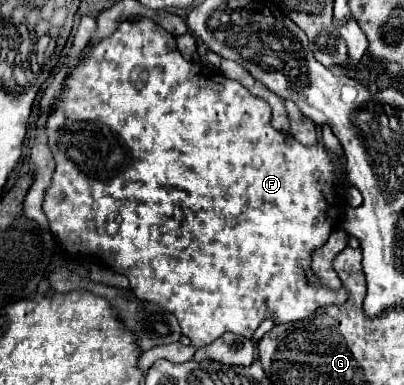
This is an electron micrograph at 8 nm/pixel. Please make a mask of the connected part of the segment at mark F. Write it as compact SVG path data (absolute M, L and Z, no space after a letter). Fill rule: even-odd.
M136 17L134 21L124 21L120 23L118 31L112 33L106 41L100 41L98 45L92 47L90 55L74 69L74 73L70 75L68 79L68 85L64 89L64 99L62 103L58 105L58 109L50 115L48 119L48 127L46 127L46 133L48 133L48 147L54 155L54 161L56 161L56 171L52 175L52 185L46 189L44 193L44 203L42 203L42 211L44 215L48 217L50 221L50 229L52 233L60 239L62 245L62 251L76 257L76 251L82 255L82 257L96 257L100 259L102 263L106 263L110 269L114 269L116 273L120 275L126 275L128 281L130 281L130 289L134 291L134 295L138 299L144 299L144 301L150 301L150 303L158 303L162 305L162 309L168 309L170 313L174 313L182 325L182 333L186 337L192 339L192 345L194 347L204 347L204 345L210 345L212 341L216 341L220 335L224 335L226 331L232 331L232 333L238 333L238 335L244 335L244 337L252 337L252 333L258 329L258 325L264 321L264 319L272 319L274 323L292 323L292 321L300 321L300 319L306 319L310 317L316 309L320 307L326 307L326 305L342 305L346 299L348 299L348 289L342 287L342 289L330 289L326 285L320 283L320 277L312 271L312 253L314 249L322 247L330 233L336 229L338 221L344 217L344 165L340 159L336 159L334 155L330 155L320 143L318 145L312 145L312 147L306 147L302 145L300 141L296 141L290 133L280 133L272 127L270 123L270 105L262 99L262 97L256 97L256 95L250 95L246 91L246 87L242 87L238 81L232 81L232 79L226 79L224 75L220 75L220 71L216 67L208 67L206 63L202 61L186 61L178 49L176 49L176 41L174 41L174 35L170 35L168 31L164 31L158 23L154 23L152 19L146 19L146 17Z

